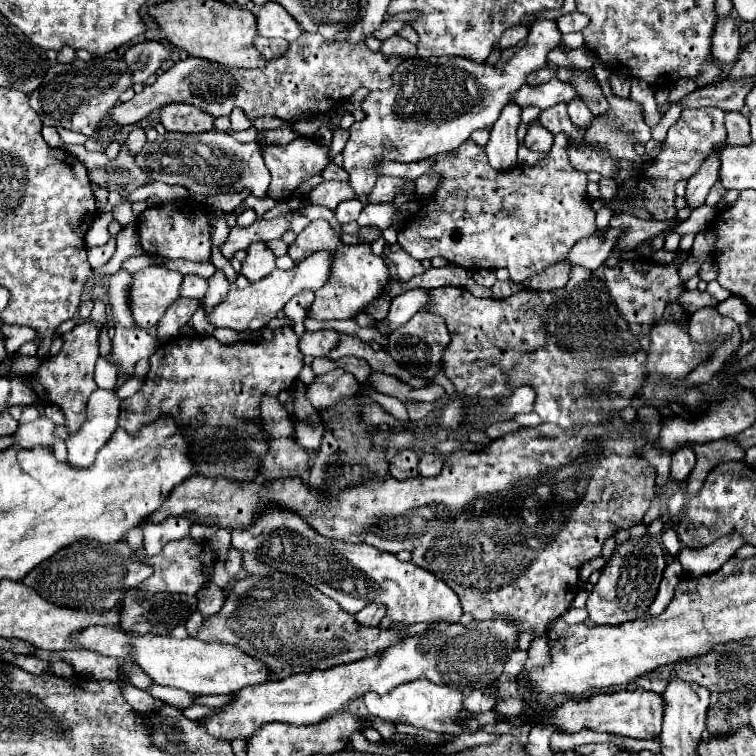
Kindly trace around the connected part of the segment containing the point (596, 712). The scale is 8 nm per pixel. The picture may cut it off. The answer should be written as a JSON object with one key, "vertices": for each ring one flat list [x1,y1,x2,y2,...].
{"vertices":[[635,689,635,691,617,691,617,693,599,693,591,699,583,701,565,701,555,711,549,711,545,715,545,721,555,725,557,729,577,733,583,727,601,731,601,733,617,733,633,739,653,739,661,735,661,723,663,723,663,711,665,701,663,695,657,695,653,691]]}

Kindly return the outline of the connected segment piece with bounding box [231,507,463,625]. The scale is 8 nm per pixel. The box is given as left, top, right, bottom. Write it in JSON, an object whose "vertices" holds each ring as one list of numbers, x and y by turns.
{"vertices":[[267,507,267,511,261,511,255,517,255,521,257,531,231,531,231,545,243,551,243,569,247,569,249,575,265,577,271,571,287,571,303,577,305,583,323,591,349,613,359,613,365,605,375,601,387,607,387,617,405,625,439,619,457,623,463,613,459,597,447,587,447,583,415,563,399,561,393,553,379,551,371,545,343,543,341,539,323,539,323,535,301,519,299,513,283,511,283,507]]}

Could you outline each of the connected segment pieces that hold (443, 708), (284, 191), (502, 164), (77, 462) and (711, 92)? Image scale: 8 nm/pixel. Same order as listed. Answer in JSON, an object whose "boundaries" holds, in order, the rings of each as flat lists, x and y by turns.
{"boundaries":[[[419,679,419,681,409,681,403,683,399,687,395,687,393,691,389,691,387,695,375,695,373,691,363,695,365,699,365,707,371,715,391,721,391,723,407,723,419,729,429,729,435,733,453,733,453,735,461,735,467,727,467,719,471,717,471,713,463,707,463,693,449,689,449,687,441,687,441,685,433,685,427,679]],[[297,137,289,145,261,145,263,147,263,159,267,169,271,171,271,185,269,185,269,197,275,201,287,199,303,179,309,179,317,173,321,173,329,163,329,147,317,143,311,137]],[[509,103,491,127,491,139,485,145,489,163,497,171,509,171,517,165,517,127,521,123,521,107]],[[97,389,87,403,87,421,81,425,79,431,75,433,68,432,65,426,57,425,55,427,55,435,65,441,67,445,67,463,75,469,87,469,93,465,97,451,111,439,111,435,117,429,117,419,119,419,119,407,121,407,121,399,117,397,115,391,105,391,105,389]],[[745,79,743,81,721,81,717,87,703,87,697,89,693,93,689,93,687,97,683,97,679,103,683,107,717,107,723,111,741,111,745,105,745,95,751,89,755,81]]]}

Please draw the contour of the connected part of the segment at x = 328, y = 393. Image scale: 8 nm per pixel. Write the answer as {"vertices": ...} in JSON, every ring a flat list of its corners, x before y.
{"vertices":[[329,371,325,375,315,377,315,381,307,387,307,399,315,409,325,409,345,397,357,395,361,389,359,381,347,371]]}

